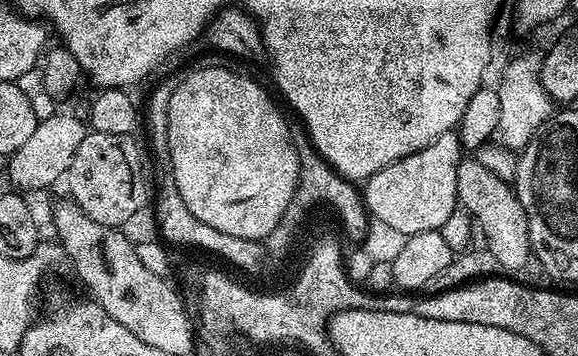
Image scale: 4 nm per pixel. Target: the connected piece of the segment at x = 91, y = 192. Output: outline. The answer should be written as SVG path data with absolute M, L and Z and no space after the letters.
M93 131L87 132L86 138L83 139L83 143L80 144L80 147L76 150L76 155L72 158L71 166L68 167L65 176L64 184L66 183L67 187L70 188L70 193L68 193L69 200L73 201L79 209L84 211L84 215L88 215L92 219L96 219L96 223L101 225L112 225L115 227L125 226L125 221L130 221L142 208L147 208L148 205L148 193L146 197L146 177L148 181L148 173L142 170L142 153L138 150L138 145L134 142L135 138L131 135L108 135L107 133L96 133Z

